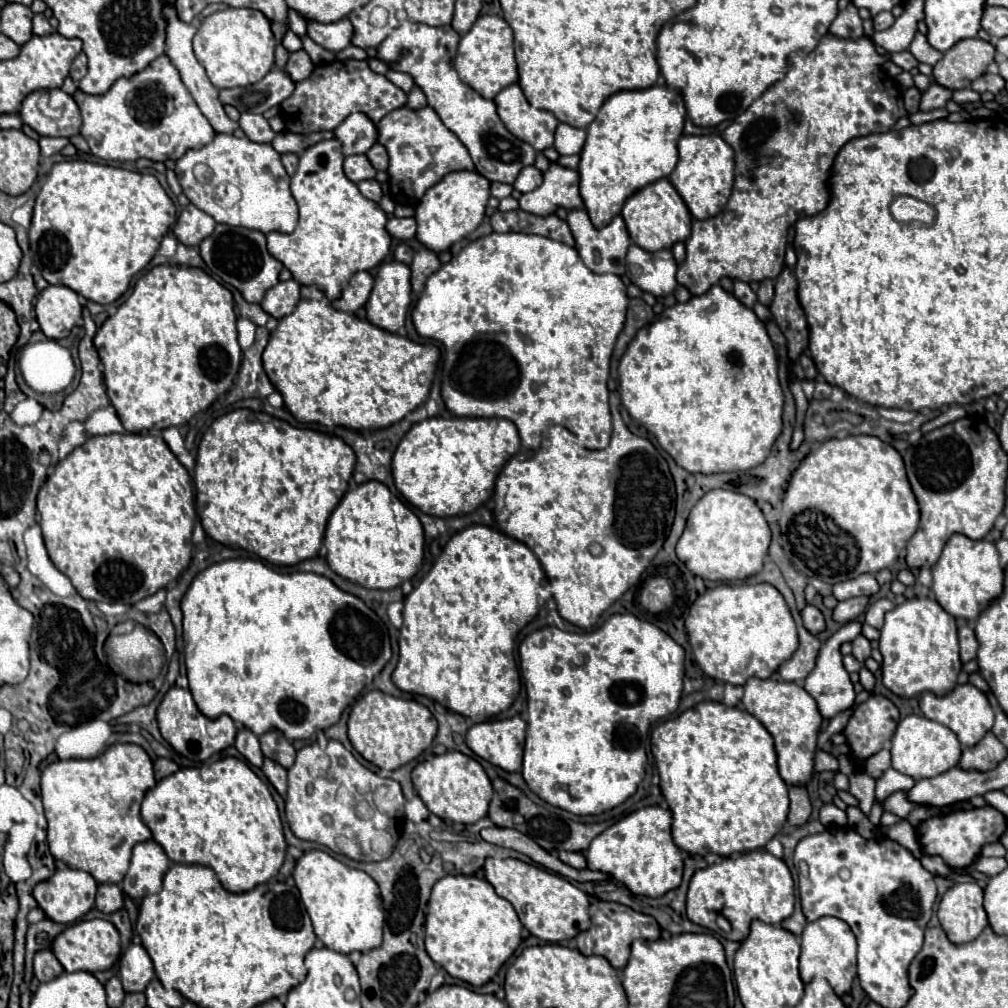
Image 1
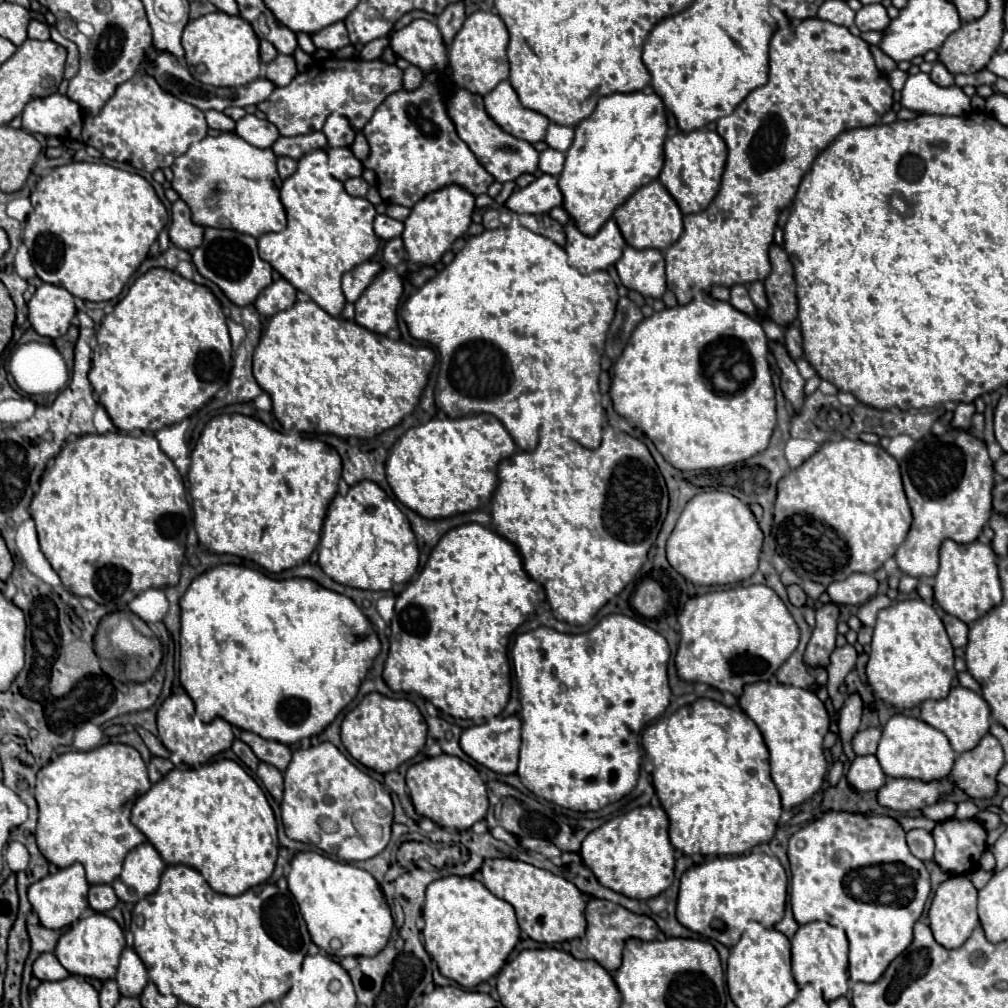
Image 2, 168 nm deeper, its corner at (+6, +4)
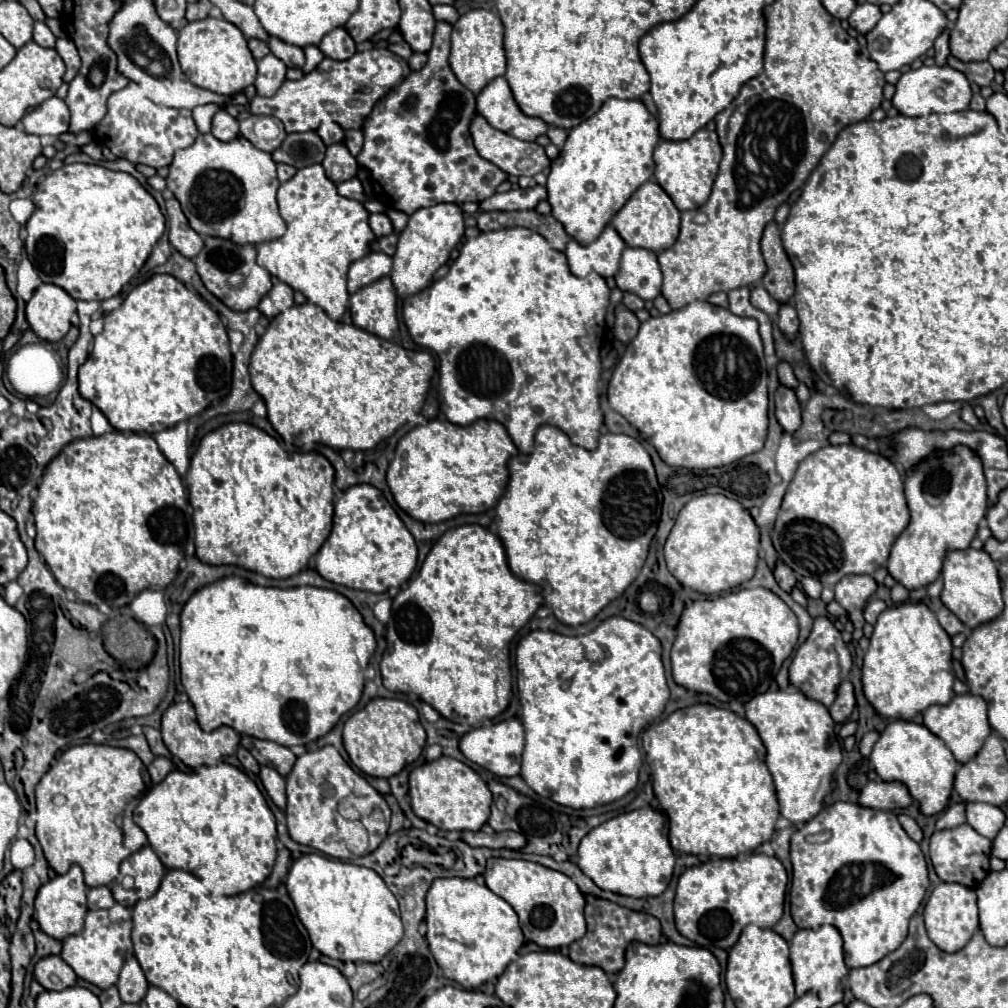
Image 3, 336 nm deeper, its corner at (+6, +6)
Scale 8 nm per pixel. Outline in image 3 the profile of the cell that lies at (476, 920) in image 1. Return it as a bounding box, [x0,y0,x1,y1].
[427,872,525,990]

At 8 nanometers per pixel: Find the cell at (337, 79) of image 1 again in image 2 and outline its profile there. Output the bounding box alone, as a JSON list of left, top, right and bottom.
[257,58,403,136]

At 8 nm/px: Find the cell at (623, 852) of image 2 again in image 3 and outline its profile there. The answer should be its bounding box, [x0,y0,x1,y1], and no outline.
[577,806,675,898]

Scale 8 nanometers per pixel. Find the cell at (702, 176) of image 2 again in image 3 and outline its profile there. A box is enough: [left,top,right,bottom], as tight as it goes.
[653,128,721,212]

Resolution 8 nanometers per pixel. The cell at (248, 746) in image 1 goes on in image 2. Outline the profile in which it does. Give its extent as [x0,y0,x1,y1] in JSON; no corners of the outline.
[231,740,259,770]

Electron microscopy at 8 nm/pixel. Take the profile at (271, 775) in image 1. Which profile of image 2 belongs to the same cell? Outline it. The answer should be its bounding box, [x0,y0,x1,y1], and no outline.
[257,762,283,800]

